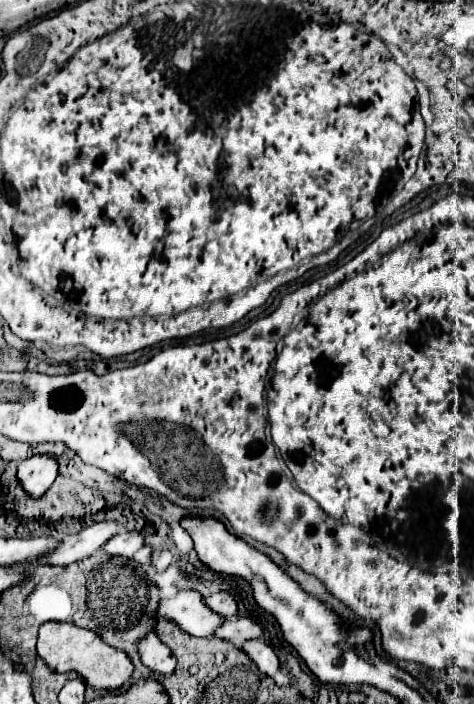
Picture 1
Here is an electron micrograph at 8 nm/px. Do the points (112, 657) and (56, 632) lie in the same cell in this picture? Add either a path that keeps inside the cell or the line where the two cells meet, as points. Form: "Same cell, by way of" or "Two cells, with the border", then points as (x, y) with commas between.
Same cell, by way of (81, 654)

